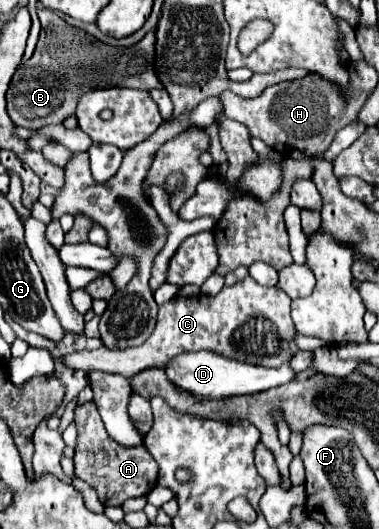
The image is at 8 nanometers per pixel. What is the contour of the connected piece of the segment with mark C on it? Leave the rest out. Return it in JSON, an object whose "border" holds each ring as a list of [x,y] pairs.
{"border":[[[252,277],[224,287],[216,297],[192,295],[174,297],[170,303],[158,309],[158,323],[146,343],[128,349],[106,349],[104,345],[94,351],[76,351],[62,355],[62,363],[68,369],[82,371],[106,371],[122,377],[132,377],[150,367],[164,367],[172,357],[186,351],[216,351],[236,361],[278,367],[292,359],[298,351],[294,343],[294,323],[290,317],[290,297],[278,287],[258,285]]]}

